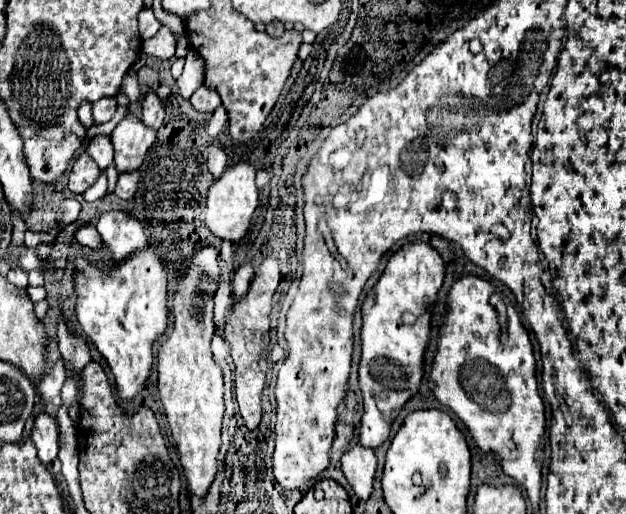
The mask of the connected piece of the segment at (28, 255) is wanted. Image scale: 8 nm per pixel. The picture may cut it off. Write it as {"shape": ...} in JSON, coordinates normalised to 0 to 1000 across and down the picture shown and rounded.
{"shape":[[[35,482],[32,521],[38,521],[42,529],[48,529],[48,525],[64,525],[64,529],[70,529],[73,510],[64,510],[64,506],[58,502],[58,486],[54,486],[54,482]]]}

